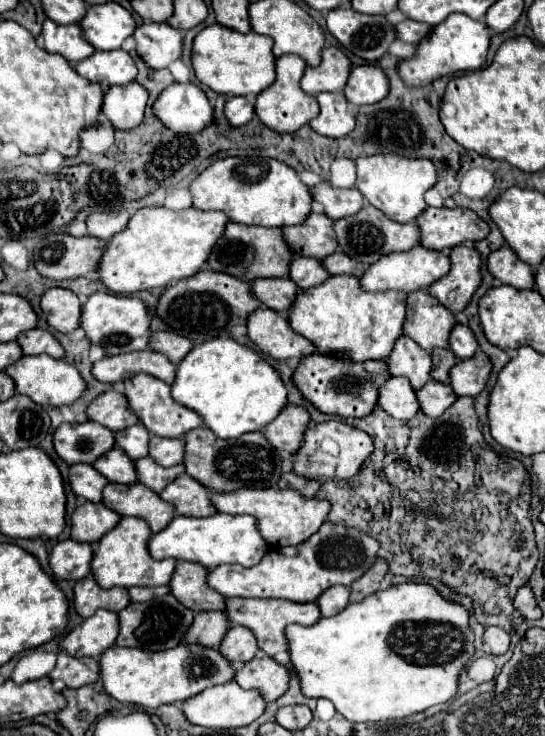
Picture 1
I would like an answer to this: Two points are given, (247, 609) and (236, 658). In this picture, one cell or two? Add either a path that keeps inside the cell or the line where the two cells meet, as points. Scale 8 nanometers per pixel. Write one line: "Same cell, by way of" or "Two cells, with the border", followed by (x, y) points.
Two cells, with the border (230, 625), (239, 625), (250, 628), (253, 631), (253, 634), (255, 634), (255, 638), (257, 639), (260, 649)

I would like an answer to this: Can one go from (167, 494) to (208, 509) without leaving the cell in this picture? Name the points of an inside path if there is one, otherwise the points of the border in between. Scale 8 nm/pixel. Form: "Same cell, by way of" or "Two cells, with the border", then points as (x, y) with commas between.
Same cell, by way of (200, 492)

